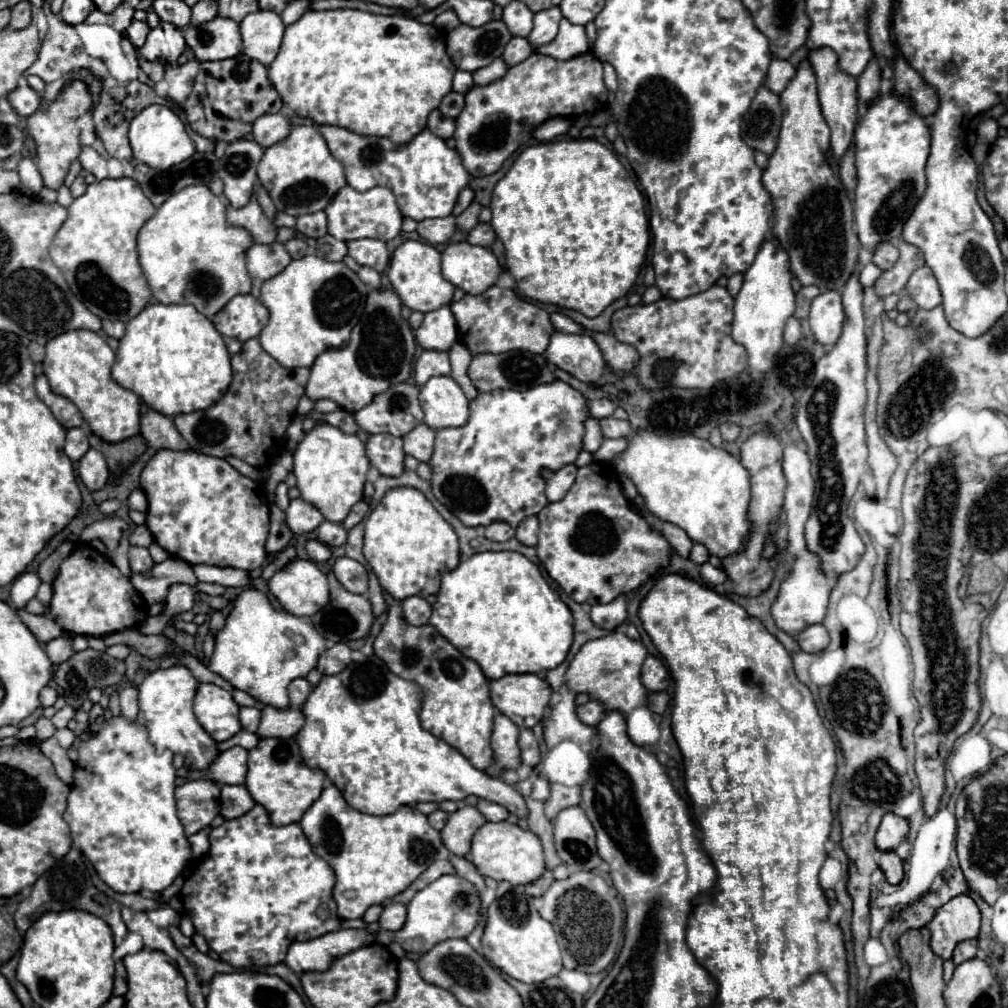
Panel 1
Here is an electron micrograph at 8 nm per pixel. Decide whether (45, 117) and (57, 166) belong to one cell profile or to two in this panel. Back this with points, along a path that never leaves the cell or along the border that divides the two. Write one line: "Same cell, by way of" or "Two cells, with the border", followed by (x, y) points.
Same cell, by way of (54, 143)

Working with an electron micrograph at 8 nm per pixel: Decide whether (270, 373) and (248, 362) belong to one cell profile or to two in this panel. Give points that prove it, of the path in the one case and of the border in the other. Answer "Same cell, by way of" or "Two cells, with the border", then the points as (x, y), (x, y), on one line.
Same cell, by way of (259, 369)

